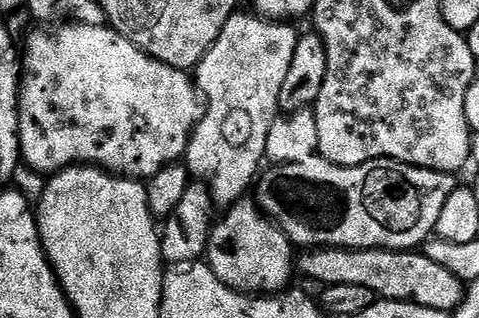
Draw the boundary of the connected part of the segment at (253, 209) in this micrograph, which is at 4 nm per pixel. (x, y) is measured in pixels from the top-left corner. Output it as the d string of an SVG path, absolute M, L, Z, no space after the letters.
M252 198L234 203L213 224L209 235L207 265L231 290L241 295L264 297L288 288L295 275L295 248L285 233L268 219Z

